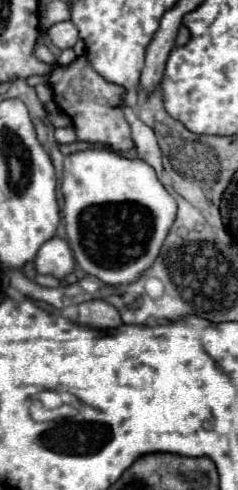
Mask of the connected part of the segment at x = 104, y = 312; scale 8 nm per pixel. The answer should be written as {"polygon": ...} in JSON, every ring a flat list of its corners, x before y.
{"polygon":[[89,300,79,304,79,322,97,330,121,326,121,316,115,306,105,300]]}

